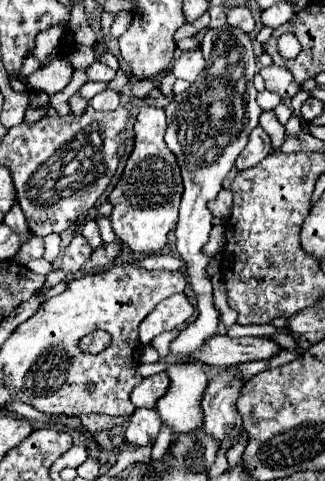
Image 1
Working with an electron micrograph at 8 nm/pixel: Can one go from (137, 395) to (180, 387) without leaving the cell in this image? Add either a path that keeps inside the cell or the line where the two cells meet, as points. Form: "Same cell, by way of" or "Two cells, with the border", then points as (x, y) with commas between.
Two cells, with the border (156, 410), (157, 402), (168, 392), (169, 389), (169, 375), (167, 374), (167, 372)

